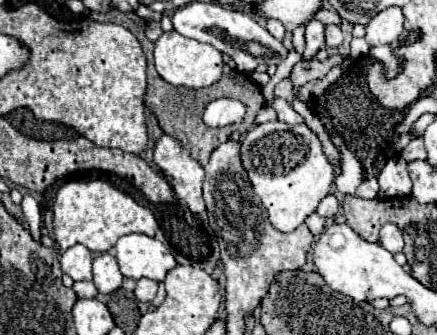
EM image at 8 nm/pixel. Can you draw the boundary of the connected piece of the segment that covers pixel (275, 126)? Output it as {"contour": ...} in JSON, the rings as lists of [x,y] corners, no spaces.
{"contour":[[[267,121],[261,125],[255,125],[247,131],[247,135],[241,141],[241,163],[249,175],[249,181],[253,185],[253,191],[261,199],[263,207],[267,209],[267,219],[269,223],[281,231],[289,233],[295,231],[319,205],[319,201],[329,195],[331,183],[333,183],[333,165],[327,161],[327,157],[321,151],[321,143],[317,135],[303,123],[303,125],[287,125],[281,121]]]}

